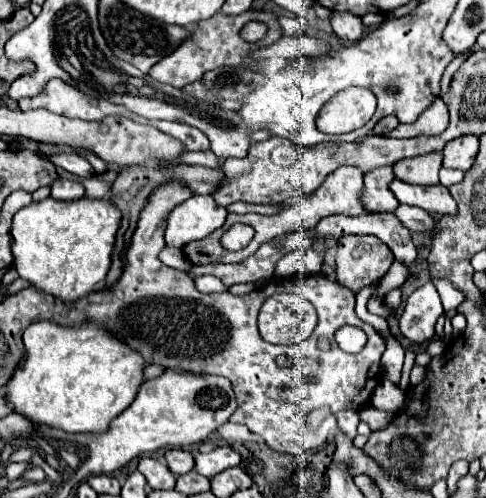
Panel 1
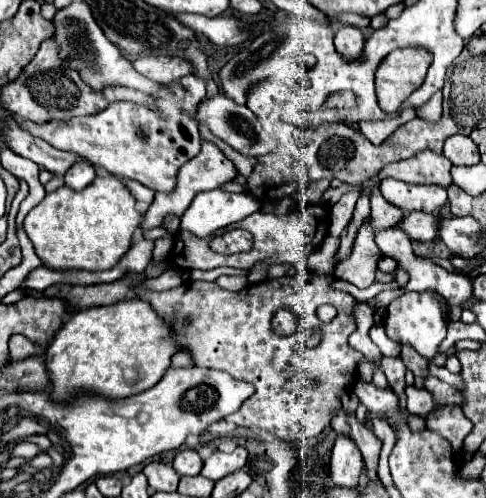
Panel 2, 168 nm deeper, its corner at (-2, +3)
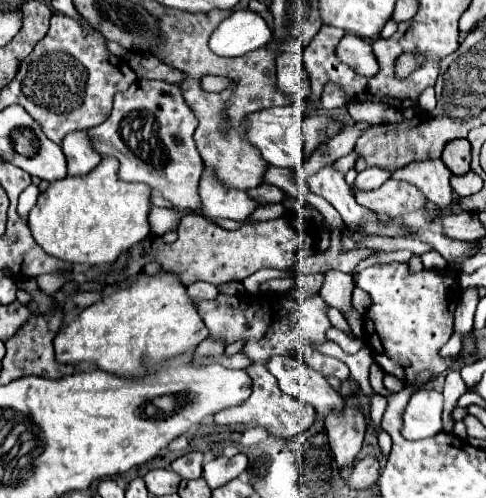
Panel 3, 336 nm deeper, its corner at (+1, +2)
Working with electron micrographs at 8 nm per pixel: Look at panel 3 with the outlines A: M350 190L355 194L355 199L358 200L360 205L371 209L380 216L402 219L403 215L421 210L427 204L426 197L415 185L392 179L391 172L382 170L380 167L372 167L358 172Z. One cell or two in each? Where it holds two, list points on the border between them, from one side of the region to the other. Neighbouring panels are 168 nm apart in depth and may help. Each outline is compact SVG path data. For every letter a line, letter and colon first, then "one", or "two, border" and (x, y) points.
A: two, border (391, 178), (388, 178), (376, 188), (357, 190), (354, 193)

